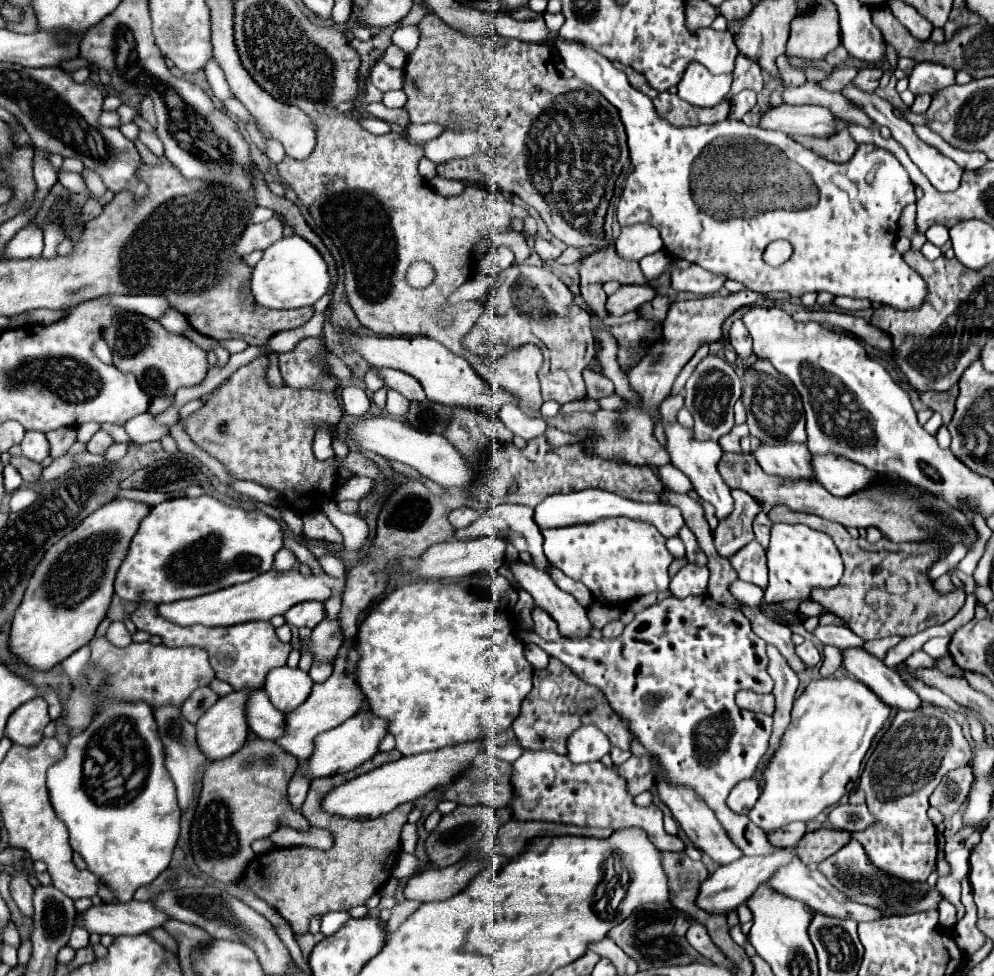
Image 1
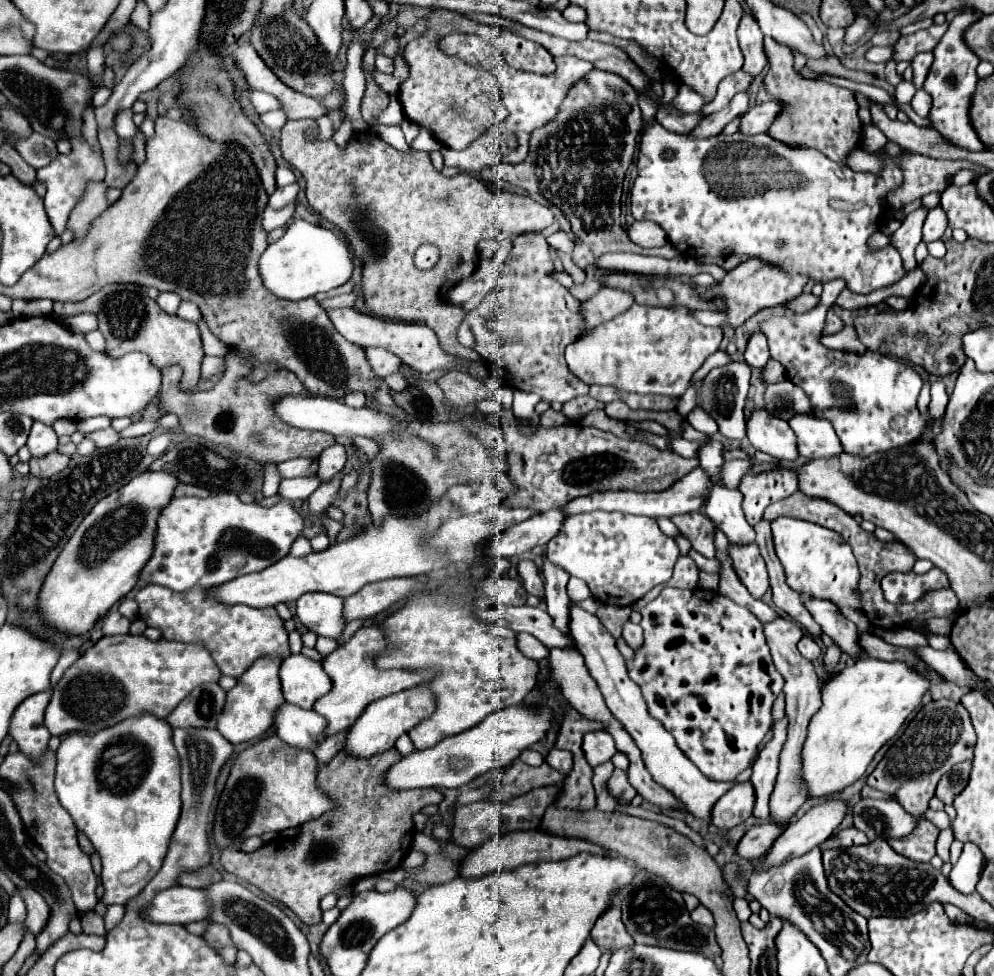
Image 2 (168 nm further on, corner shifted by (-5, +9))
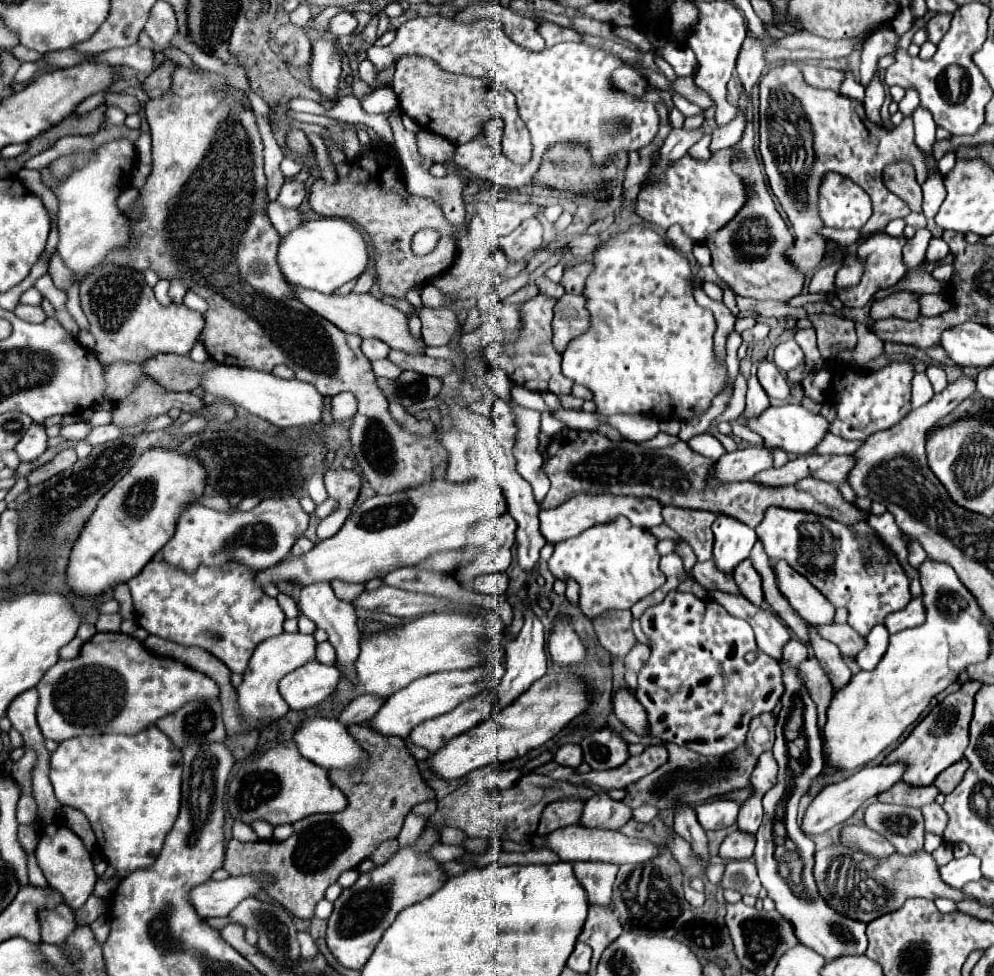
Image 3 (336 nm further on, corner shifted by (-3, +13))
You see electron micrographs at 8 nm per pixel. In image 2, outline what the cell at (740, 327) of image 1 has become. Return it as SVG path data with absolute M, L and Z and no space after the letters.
M754 331L748 339L748 345L746 345L746 351L744 351L744 359L750 367L756 367L756 369L762 369L766 365L766 361L770 359L770 353L768 353L768 345L766 345L766 339L760 331Z

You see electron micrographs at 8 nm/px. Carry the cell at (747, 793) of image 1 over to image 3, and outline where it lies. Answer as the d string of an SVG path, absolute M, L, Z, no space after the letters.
M712 801L712 803L702 803L696 807L696 817L698 823L710 831L710 829L724 829L736 823L740 805L734 801Z

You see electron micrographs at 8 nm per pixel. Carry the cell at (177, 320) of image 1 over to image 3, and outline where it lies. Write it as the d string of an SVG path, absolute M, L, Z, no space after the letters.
M160 279L156 285L154 285L154 293L156 293L156 299L162 303L162 305L170 305L170 297L168 297L168 281L166 279Z

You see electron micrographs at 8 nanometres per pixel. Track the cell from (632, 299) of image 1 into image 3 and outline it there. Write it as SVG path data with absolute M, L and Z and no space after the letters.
M562 295L554 305L552 343L558 353L564 353L568 343L590 327L590 313L584 307L582 295Z

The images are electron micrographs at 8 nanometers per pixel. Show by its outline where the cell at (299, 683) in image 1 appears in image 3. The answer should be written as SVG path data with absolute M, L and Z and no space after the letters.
M310 661L280 681L280 693L290 709L310 709L332 697L340 681L340 671L334 665Z

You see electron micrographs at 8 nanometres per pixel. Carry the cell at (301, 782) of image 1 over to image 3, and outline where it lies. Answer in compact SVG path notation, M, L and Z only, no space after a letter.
M362 695L362 699L354 699L340 715L340 721L344 725L354 725L354 723L362 723L368 721L370 715L374 715L374 711L378 711L378 707L382 707L386 699L374 699L374 695Z

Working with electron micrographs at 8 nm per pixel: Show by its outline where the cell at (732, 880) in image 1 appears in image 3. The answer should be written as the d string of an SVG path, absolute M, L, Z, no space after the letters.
M896 761L890 765L874 765L874 767L862 767L856 775L840 781L840 783L832 783L828 787L824 787L814 801L810 803L806 815L804 815L804 823L802 823L802 831L804 833L822 833L830 827L834 827L836 823L846 821L848 817L852 817L852 813L870 797L876 797L878 793L886 791L888 787L892 787L894 783L898 783L902 779L902 775L906 773L906 763Z

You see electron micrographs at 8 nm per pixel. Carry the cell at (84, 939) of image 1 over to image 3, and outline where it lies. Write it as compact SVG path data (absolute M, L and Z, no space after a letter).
M148 727L136 735L94 735L94 737L72 737L66 739L58 745L56 751L50 753L50 783L54 787L54 795L58 799L60 805L66 807L74 807L78 811L82 811L90 825L92 831L98 839L98 845L102 847L102 853L106 855L108 863L116 867L116 875L120 879L124 879L126 875L130 875L136 869L144 869L150 867L154 863L154 859L160 855L160 849L164 845L164 839L170 831L170 827L174 825L174 819L178 817L178 809L180 809L180 777L182 777L182 753L170 743L170 739L166 739L166 735L162 735L162 731L158 731L158 727Z

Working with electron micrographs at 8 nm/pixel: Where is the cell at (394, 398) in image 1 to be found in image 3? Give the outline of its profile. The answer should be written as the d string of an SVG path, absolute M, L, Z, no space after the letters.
M390 359L372 361L372 371L376 373L376 377L386 377L386 379L398 379L402 373L402 369L394 365Z

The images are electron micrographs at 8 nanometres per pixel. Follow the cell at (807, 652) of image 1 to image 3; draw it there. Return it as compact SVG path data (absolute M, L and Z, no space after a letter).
M792 637L786 647L782 647L782 657L790 663L790 667L798 667L804 659L808 659L808 645Z

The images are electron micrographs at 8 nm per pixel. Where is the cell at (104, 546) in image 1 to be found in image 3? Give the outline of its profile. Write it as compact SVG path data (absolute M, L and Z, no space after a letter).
M154 447L140 455L122 477L98 503L94 515L86 523L76 541L70 563L68 583L74 593L96 597L116 583L126 583L138 575L144 565L172 539L178 515L186 503L198 501L206 487L206 471L198 459L178 455L176 449Z

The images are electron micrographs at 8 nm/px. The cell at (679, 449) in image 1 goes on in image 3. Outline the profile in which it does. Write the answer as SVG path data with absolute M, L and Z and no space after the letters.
M718 515L712 525L714 531L714 563L722 573L732 573L742 559L750 555L750 549L756 541L752 527L732 519L728 515Z

